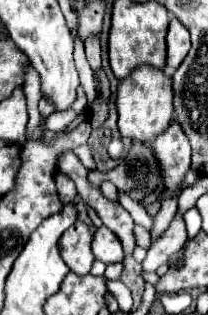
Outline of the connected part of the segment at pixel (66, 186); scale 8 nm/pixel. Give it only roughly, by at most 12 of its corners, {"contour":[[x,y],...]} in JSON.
{"contour":[[59,173],[57,193],[63,205],[73,203],[77,197],[71,179]]}

